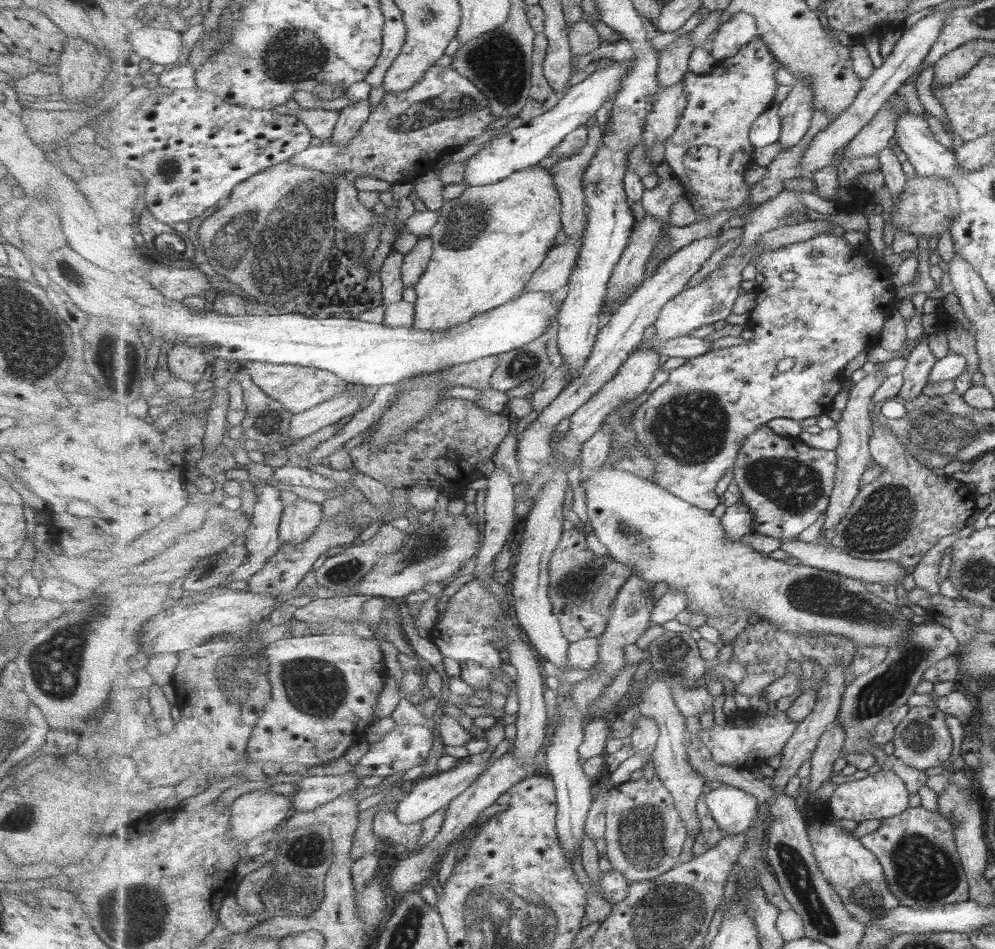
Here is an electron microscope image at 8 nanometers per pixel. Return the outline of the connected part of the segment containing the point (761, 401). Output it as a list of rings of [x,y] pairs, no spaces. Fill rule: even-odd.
[[[831,232],[823,233],[823,235],[817,235],[805,242],[789,244],[789,246],[773,250],[770,248],[769,250],[763,250],[757,257],[755,267],[757,272],[763,274],[765,281],[754,290],[757,296],[756,305],[750,311],[748,323],[748,327],[754,331],[754,337],[751,337],[745,344],[737,344],[709,351],[707,354],[689,359],[687,363],[671,370],[668,380],[651,392],[649,398],[639,406],[635,417],[633,417],[633,428],[637,432],[637,440],[641,442],[641,446],[645,446],[645,450],[649,452],[649,456],[653,456],[653,460],[657,460],[657,475],[655,475],[654,482],[668,489],[669,492],[680,497],[682,500],[688,501],[689,504],[696,505],[698,508],[711,513],[717,506],[722,504],[721,500],[719,500],[719,494],[715,492],[715,488],[717,488],[719,480],[727,474],[725,470],[735,466],[737,457],[740,454],[740,448],[745,443],[745,439],[759,427],[767,425],[774,418],[791,418],[791,420],[799,421],[820,417],[833,410],[835,396],[841,392],[844,386],[843,370],[845,370],[845,366],[857,354],[861,354],[863,351],[867,352],[875,345],[880,345],[883,324],[892,315],[891,313],[898,308],[896,287],[891,281],[893,273],[881,268],[883,266],[882,261],[872,258],[871,255],[863,255],[861,247],[853,248],[841,235],[835,236]],[[815,250],[819,252],[817,257],[813,255]],[[789,270],[797,274],[795,279],[785,280],[783,278],[783,272],[789,272]],[[787,358],[795,360],[793,367],[789,371],[779,372],[779,362],[787,360]]]

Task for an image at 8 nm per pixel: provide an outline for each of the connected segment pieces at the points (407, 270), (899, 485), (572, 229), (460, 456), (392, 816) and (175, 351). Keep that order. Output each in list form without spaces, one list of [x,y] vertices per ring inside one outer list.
[[[433,238],[419,239],[413,249],[405,254],[402,266],[405,288],[414,288],[425,274],[433,256]]]
[[[874,422],[873,430],[870,440],[872,458],[886,470],[877,477],[877,480],[864,486],[847,516],[834,529],[831,544],[854,558],[895,562],[912,574],[923,561],[925,554],[932,550],[941,538],[958,533],[967,527],[969,518],[976,511],[976,494],[961,480],[955,480],[945,474],[938,476],[933,474],[932,468],[921,464],[921,460],[917,460],[917,457],[909,452],[907,444],[901,442],[901,438],[893,432],[890,425]]]
[[[595,121],[591,127],[586,128],[587,139],[586,145],[575,156],[569,156],[564,160],[559,160],[556,164],[553,164],[549,171],[553,173],[555,177],[555,186],[560,192],[562,202],[562,223],[564,226],[564,232],[568,238],[579,242],[584,239],[585,229],[588,224],[588,204],[586,203],[585,188],[583,186],[583,177],[587,167],[591,164],[592,159],[595,157],[597,150],[599,149],[599,143],[602,142],[600,128]]]
[[[448,397],[435,405],[419,423],[413,423],[405,435],[383,449],[373,449],[362,443],[348,450],[353,464],[363,474],[391,487],[405,485],[406,488],[430,487],[438,493],[448,491],[445,497],[454,498],[457,491],[463,498],[465,486],[477,480],[479,464],[493,458],[499,444],[511,430],[512,416],[493,414],[483,410],[475,401]]]
[[[377,811],[374,818],[373,831],[379,840],[386,840],[389,844],[401,844],[407,849],[417,851],[424,846],[419,846],[419,838],[423,834],[423,821],[415,824],[403,824],[396,811]]]
[[[177,343],[169,348],[169,367],[173,374],[181,376],[191,385],[200,379],[205,366],[202,359],[202,349],[191,347],[187,343]]]

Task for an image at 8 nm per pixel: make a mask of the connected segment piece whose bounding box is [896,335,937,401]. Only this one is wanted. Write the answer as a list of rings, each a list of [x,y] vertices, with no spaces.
[[[923,335],[919,344],[906,356],[906,364],[901,371],[903,382],[896,395],[903,397],[904,401],[917,398],[923,392],[936,361],[927,348],[927,337]]]

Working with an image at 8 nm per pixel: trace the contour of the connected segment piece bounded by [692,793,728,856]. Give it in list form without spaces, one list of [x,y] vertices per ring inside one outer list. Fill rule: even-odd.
[[[707,793],[701,796],[697,804],[697,813],[699,813],[699,819],[701,819],[701,834],[696,836],[692,846],[693,856],[705,854],[705,852],[717,846],[717,843],[720,843],[728,835],[727,831],[723,830],[713,818],[705,797],[707,797]]]

